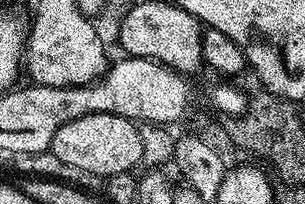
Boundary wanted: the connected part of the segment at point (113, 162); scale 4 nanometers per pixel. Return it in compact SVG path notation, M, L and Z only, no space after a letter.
M95 113L64 123L55 133L51 150L59 161L75 165L75 169L87 169L89 175L108 177L132 172L138 166L142 142L134 120L111 113Z

